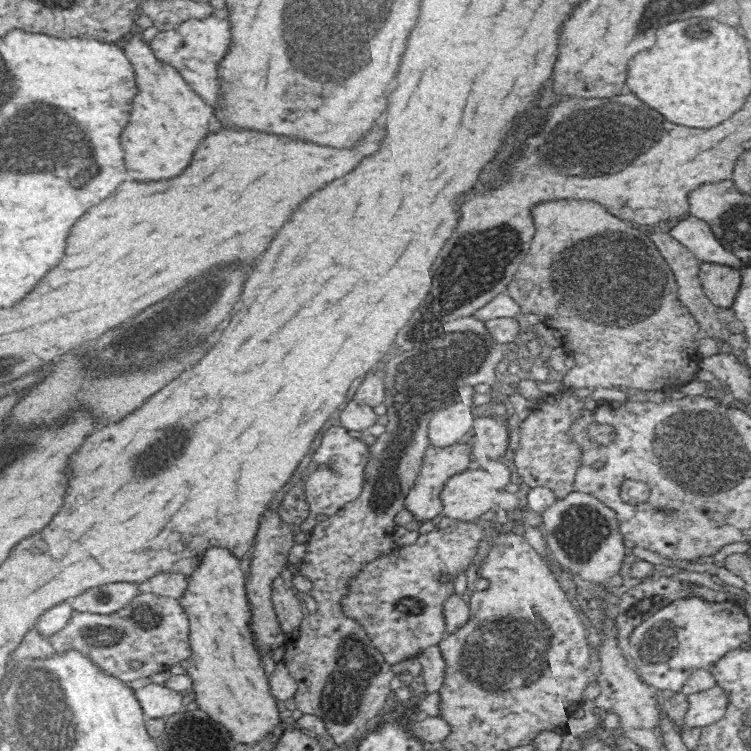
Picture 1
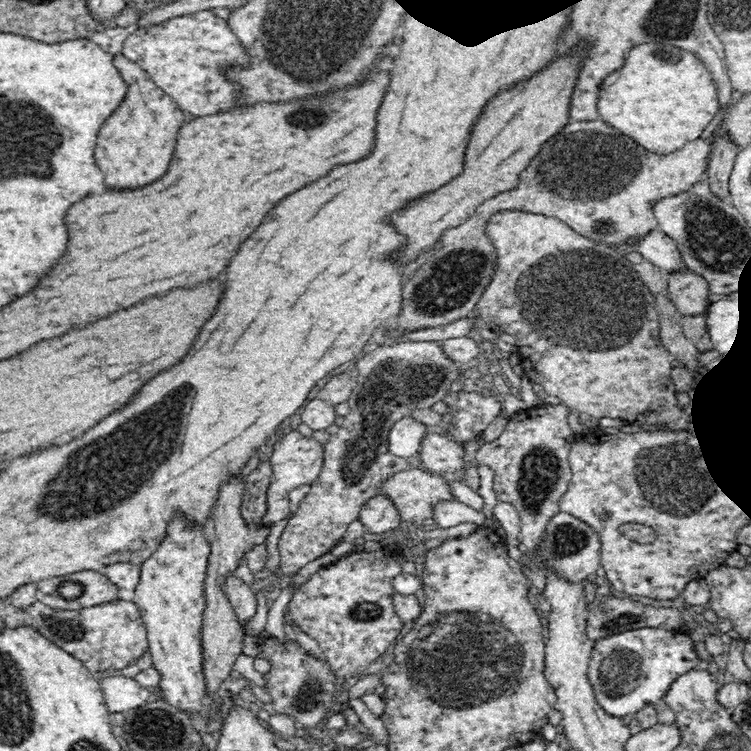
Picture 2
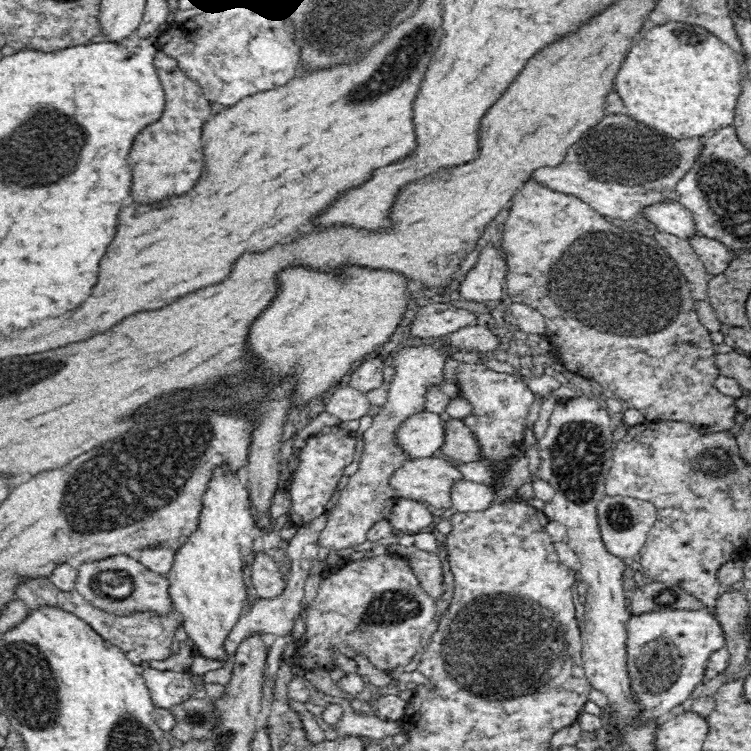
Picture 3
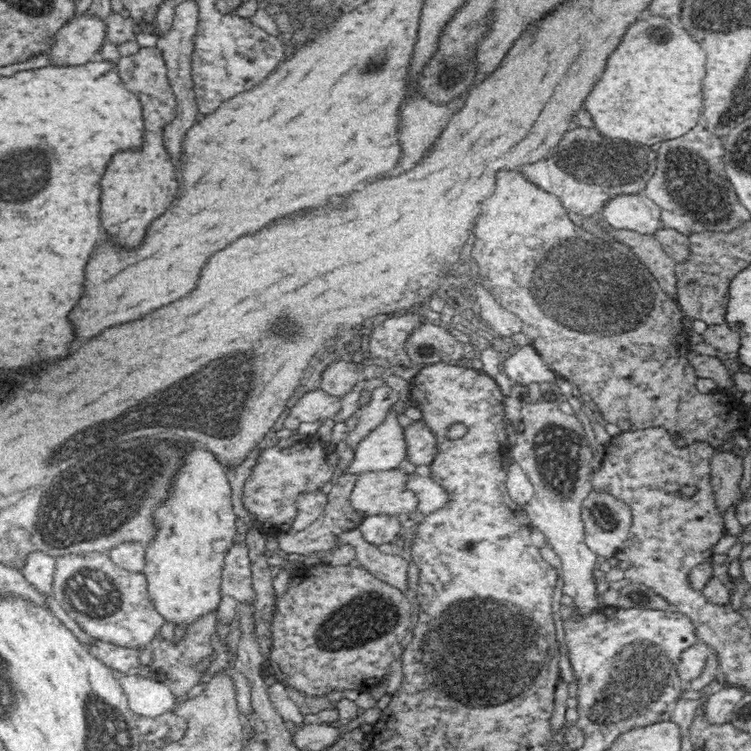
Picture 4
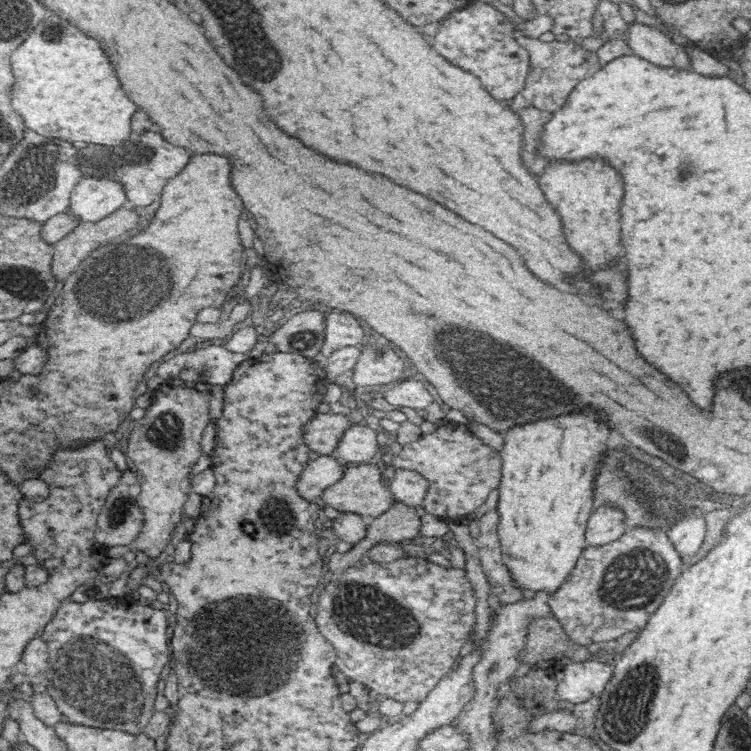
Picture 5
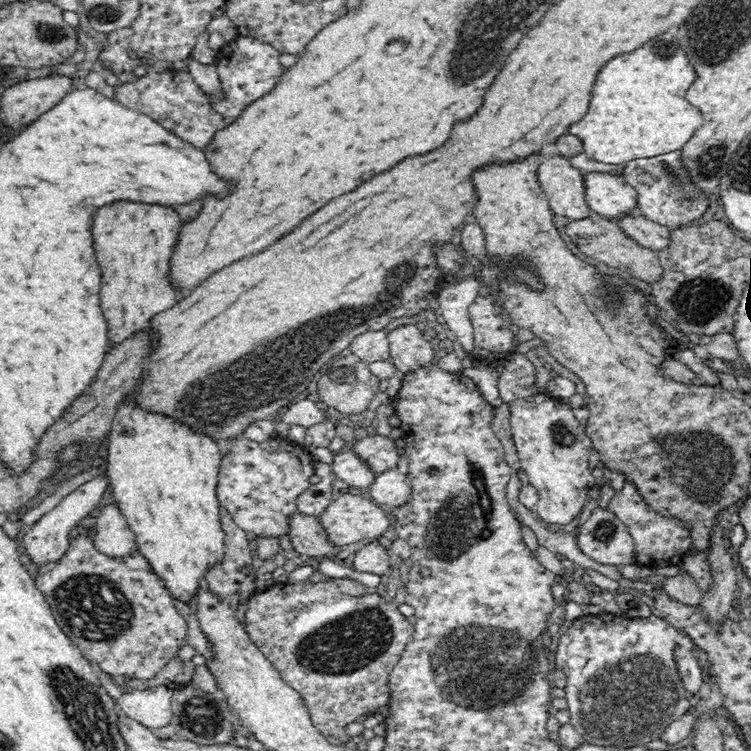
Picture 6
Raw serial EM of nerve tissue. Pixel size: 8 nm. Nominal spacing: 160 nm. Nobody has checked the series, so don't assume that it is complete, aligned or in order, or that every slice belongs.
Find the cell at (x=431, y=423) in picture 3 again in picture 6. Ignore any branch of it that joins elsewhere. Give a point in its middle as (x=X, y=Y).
(x=347, y=467)

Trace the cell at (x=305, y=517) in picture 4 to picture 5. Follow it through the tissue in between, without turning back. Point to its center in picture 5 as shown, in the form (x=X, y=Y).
(x=407, y=486)

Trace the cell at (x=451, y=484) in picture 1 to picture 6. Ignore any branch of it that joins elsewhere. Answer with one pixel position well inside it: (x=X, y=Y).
(x=353, y=517)

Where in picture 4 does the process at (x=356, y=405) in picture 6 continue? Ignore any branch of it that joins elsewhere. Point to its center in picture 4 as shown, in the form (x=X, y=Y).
(x=339, y=378)

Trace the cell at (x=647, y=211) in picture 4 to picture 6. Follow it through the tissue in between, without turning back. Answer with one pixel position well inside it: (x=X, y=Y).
(x=610, y=195)

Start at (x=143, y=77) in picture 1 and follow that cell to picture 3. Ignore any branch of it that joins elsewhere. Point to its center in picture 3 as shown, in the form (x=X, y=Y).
(x=167, y=159)

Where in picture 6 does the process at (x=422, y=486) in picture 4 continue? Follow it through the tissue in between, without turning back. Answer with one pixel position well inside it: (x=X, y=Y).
(x=391, y=487)

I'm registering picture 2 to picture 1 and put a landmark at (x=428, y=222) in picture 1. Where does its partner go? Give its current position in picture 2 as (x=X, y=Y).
(x=401, y=239)

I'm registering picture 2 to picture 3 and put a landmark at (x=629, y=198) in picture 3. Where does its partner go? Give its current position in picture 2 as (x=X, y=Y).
(x=600, y=213)

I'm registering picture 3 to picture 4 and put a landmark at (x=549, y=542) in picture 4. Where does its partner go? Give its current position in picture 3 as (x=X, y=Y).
(x=572, y=538)

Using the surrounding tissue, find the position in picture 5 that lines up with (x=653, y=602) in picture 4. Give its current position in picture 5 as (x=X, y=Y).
(x=75, y=599)

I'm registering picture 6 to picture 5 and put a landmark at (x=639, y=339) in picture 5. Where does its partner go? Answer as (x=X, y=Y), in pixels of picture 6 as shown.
(x=80, y=368)

